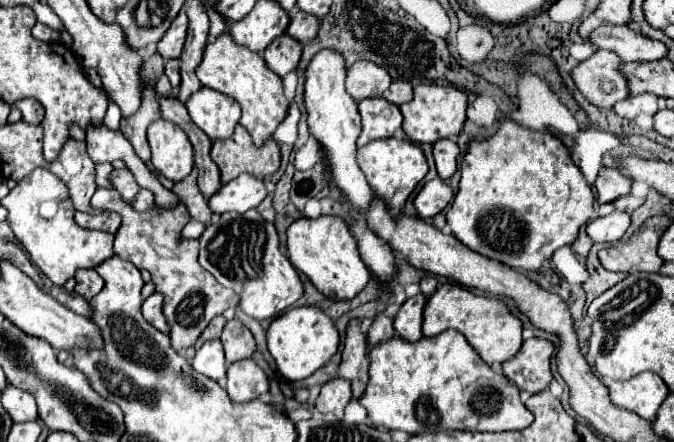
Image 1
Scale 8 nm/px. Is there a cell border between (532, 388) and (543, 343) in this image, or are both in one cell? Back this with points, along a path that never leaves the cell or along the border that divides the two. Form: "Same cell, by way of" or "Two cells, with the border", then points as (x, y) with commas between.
Same cell, by way of (539, 385)

